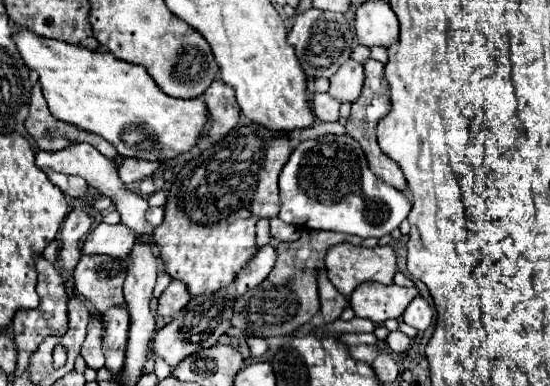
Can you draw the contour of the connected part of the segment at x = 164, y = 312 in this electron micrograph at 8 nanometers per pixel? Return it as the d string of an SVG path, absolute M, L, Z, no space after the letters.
M173 281L159 297L157 315L173 317L189 303L189 299L191 299L191 295L187 295L187 287L183 287L183 283L179 283L179 281Z

